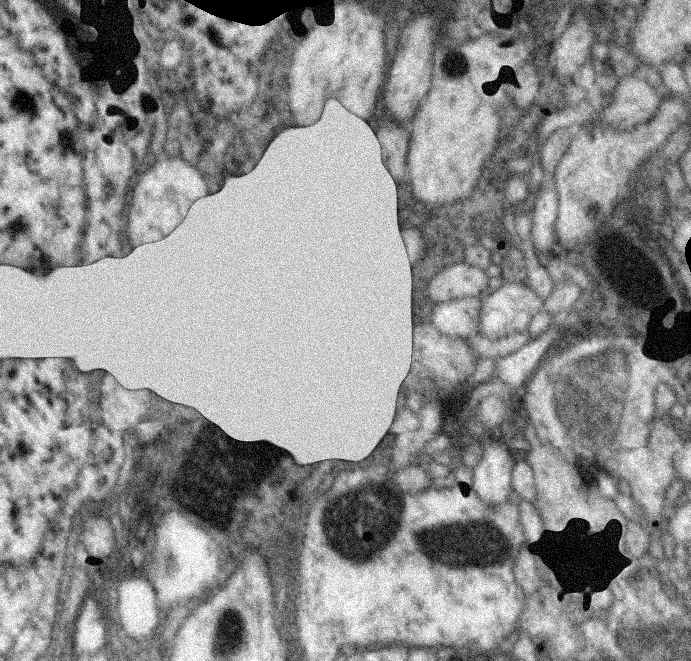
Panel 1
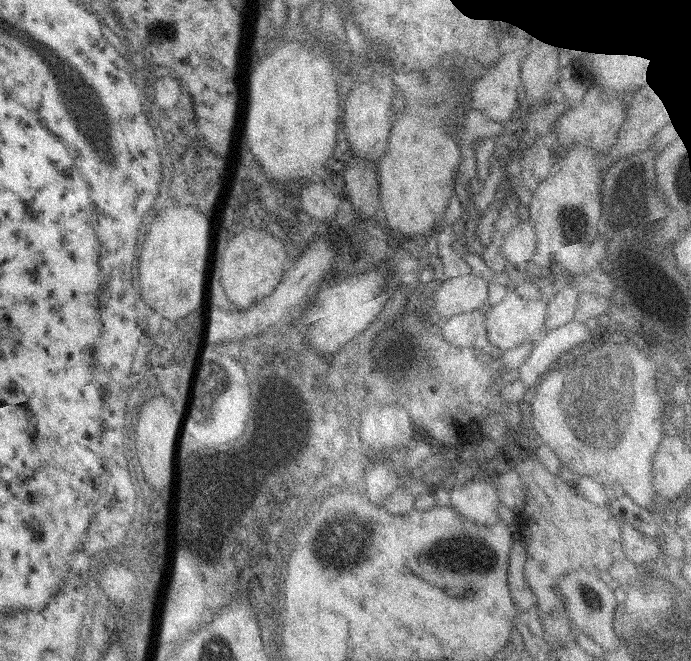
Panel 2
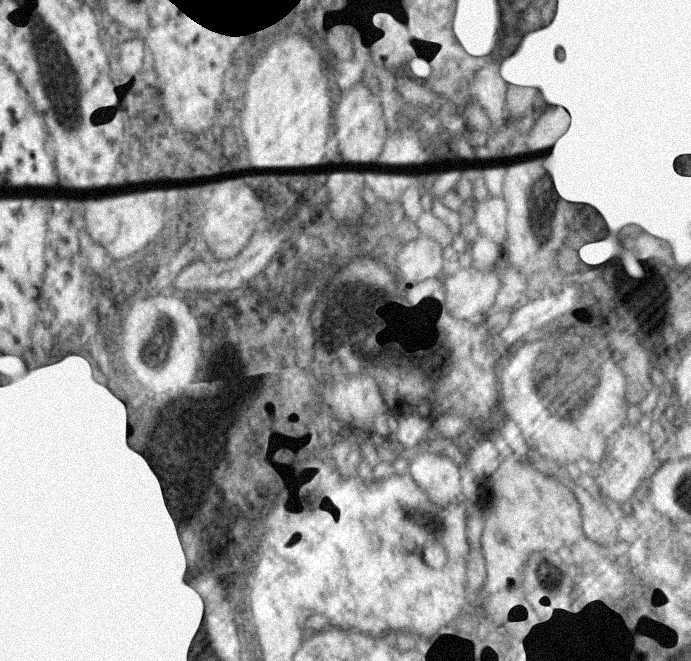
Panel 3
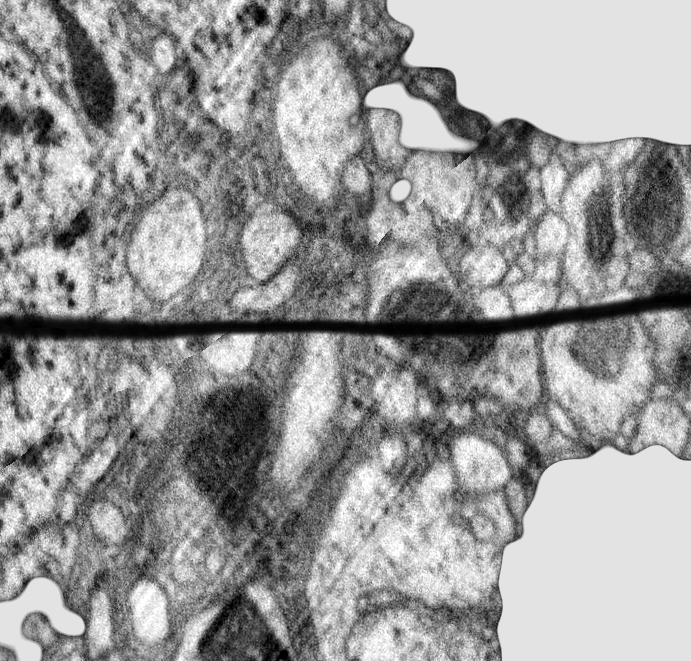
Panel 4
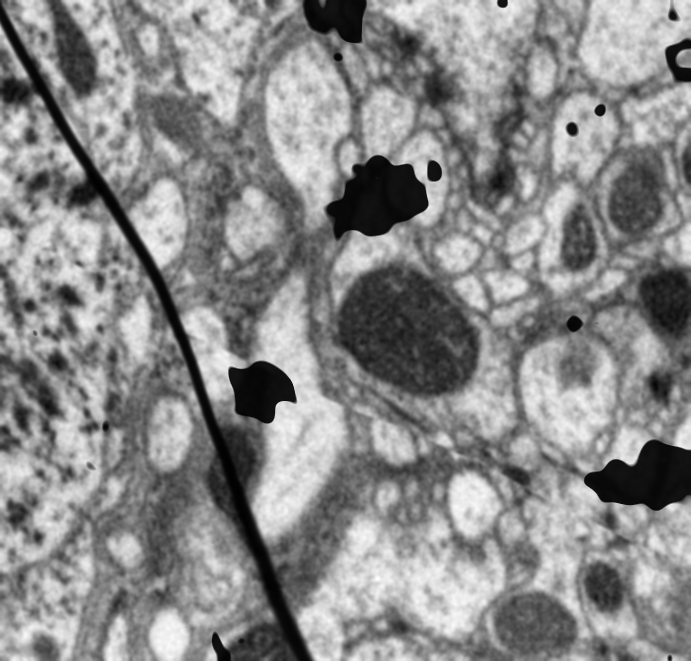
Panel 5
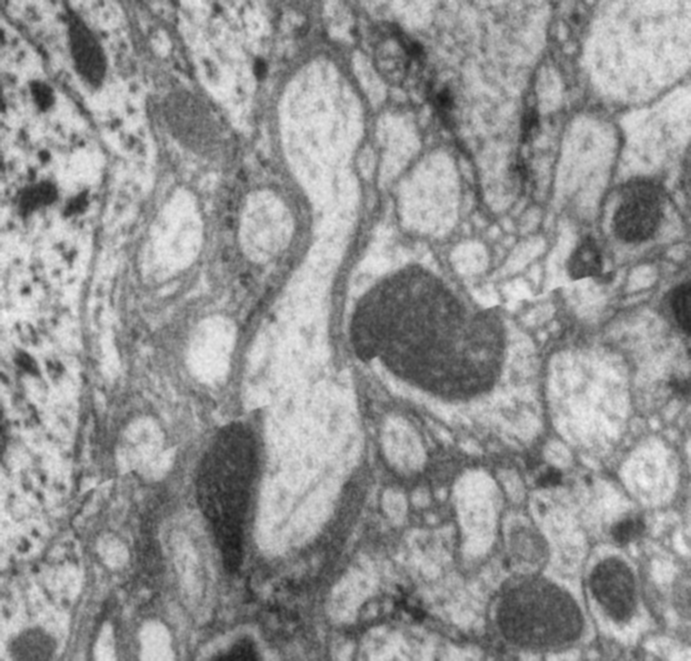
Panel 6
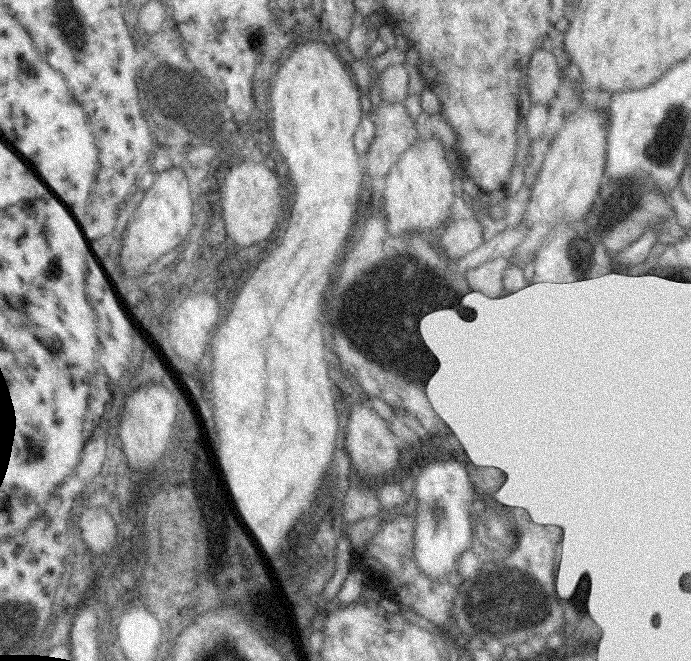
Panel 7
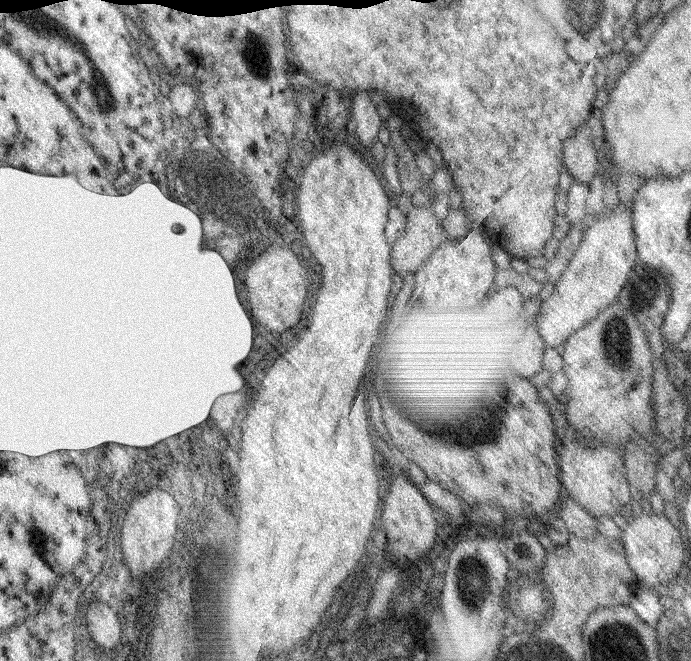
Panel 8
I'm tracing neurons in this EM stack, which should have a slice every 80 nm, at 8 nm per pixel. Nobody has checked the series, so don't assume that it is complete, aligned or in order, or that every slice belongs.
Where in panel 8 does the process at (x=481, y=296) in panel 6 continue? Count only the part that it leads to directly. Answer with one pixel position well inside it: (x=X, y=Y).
(x=525, y=358)

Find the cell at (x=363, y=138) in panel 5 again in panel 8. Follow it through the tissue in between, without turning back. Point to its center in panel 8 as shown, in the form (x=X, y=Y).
(x=422, y=230)

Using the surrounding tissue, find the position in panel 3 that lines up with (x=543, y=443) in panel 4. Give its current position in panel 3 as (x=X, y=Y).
(x=499, y=472)

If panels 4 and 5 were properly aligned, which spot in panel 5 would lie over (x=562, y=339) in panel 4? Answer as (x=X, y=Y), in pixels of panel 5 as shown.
(x=539, y=363)

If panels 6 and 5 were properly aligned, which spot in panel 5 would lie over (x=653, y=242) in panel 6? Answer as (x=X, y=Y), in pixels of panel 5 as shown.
(x=649, y=235)

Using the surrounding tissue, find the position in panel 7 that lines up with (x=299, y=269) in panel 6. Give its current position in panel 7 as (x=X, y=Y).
(x=284, y=246)

